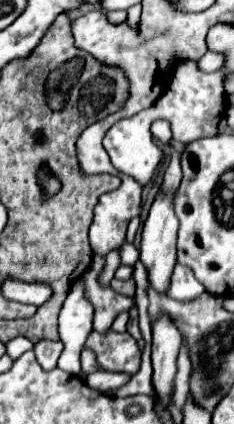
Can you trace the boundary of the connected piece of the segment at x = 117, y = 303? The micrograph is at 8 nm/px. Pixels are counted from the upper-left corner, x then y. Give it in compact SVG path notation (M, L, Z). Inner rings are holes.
M94 255L88 273L84 273L84 277L82 277L84 279L84 295L94 307L94 329L100 333L110 331L112 317L116 317L116 313L130 311L136 303L132 297L120 295L110 285L102 285L98 281L100 273L104 271L104 265L106 265L104 257Z

